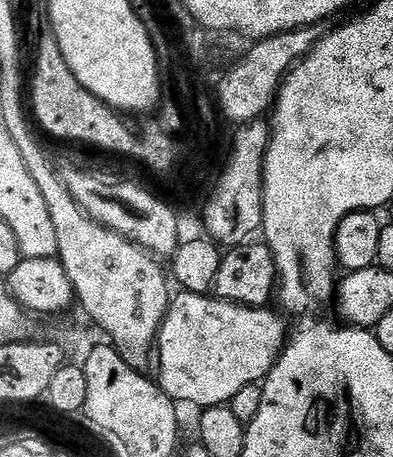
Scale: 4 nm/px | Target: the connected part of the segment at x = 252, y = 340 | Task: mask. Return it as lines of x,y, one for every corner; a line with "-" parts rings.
181,290
171,296
168,312
156,336
155,354
160,355
159,386
177,404
193,403
196,409
222,407
231,404
234,393
251,383
265,380
276,363
276,356
283,355
286,346
284,323
268,307
245,307
230,303
211,294
196,295

